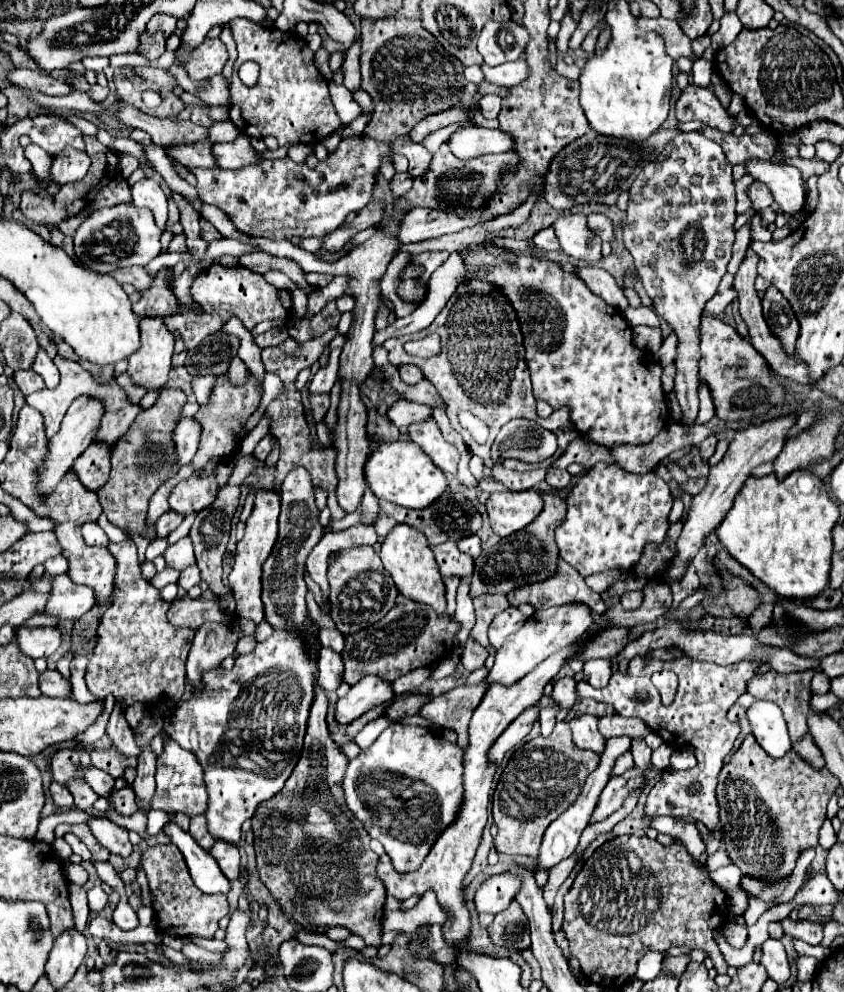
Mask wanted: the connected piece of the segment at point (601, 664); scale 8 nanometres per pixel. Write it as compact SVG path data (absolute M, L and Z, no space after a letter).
M589 659L585 661L585 681L591 685L591 687L605 687L609 683L609 677L611 677L611 661L609 659Z

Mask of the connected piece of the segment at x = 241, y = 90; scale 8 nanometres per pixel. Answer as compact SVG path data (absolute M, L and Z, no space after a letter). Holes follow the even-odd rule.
M233 19L229 27L239 51L233 71L229 119L243 135L257 139L271 135L279 141L279 145L315 145L337 131L341 119L331 103L327 79L315 69L313 51L301 37L277 29L261 29L247 19ZM245 61L255 61L261 69L259 81L253 87L243 85L237 77L239 65Z

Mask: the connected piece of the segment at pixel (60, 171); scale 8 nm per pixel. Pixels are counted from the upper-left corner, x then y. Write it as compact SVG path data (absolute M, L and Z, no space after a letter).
M65 147L61 153L53 155L51 159L53 159L51 161L51 173L47 179L39 179L39 177L35 177L33 171L29 171L31 177L37 181L41 191L47 191L47 187L51 183L61 187L61 185L71 183L71 181L81 181L87 175L87 169L91 165L87 153L73 149L73 147Z

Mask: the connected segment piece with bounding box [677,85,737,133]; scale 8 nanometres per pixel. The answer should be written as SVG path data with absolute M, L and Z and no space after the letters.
M689 85L677 101L677 119L679 121L703 121L713 129L723 133L733 133L735 117L719 103L711 89L701 89Z

